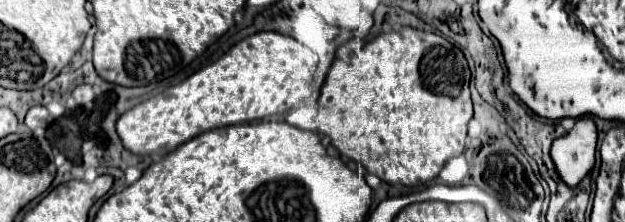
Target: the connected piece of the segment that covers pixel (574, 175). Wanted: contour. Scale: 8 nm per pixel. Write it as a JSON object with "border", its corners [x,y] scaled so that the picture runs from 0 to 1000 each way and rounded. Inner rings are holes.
{"border":[[[923,536],[920,572],[885,635],[882,716],[888,734],[891,788],[904,815],[907,842],[920,851],[936,806],[936,788],[952,743],[952,653],[955,581],[949,536]]]}

